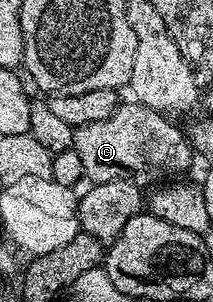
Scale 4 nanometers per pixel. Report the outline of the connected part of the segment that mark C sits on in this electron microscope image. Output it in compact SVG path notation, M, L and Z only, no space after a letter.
M139 102L131 103L121 103L114 114L102 118L102 122L90 122L75 129L72 148L81 159L84 176L92 184L131 180L141 186L152 186L165 178L175 177L175 172L186 171L192 164L194 149L185 129L171 124L163 111L147 108Z

